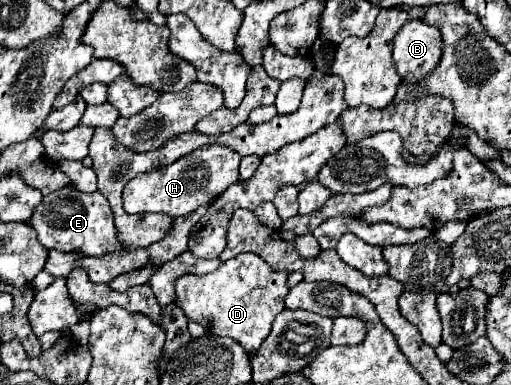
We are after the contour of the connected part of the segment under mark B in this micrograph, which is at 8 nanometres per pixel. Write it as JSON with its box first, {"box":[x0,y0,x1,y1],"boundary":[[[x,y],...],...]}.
{"box":[392,21,440,83],"boundary":[[[408,21],[394,37],[392,59],[404,83],[430,73],[440,59],[440,31],[424,21]]]}

